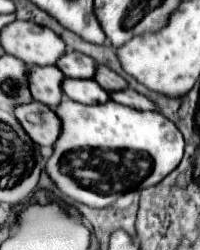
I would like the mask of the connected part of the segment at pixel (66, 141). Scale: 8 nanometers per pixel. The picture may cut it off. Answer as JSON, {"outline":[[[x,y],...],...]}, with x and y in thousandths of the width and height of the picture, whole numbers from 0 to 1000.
{"outline":[[[340,388],[270,436],[310,476],[310,540],[230,684],[290,756],[380,812],[530,828],[540,780],[620,780],[690,748],[790,740],[910,644],[920,548],[890,508],[800,452],[680,444],[600,412],[410,420]]]}

